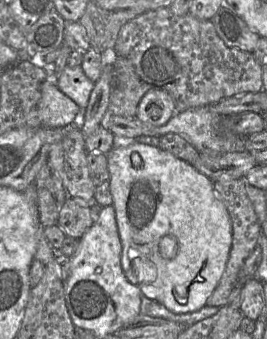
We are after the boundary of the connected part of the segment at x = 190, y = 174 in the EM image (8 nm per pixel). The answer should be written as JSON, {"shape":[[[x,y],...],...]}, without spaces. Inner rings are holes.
{"shape":[[[137,141],[117,144],[107,153],[107,158],[112,205],[122,246],[121,266],[128,281],[139,285],[144,296],[161,303],[175,314],[195,312],[206,306],[207,299],[222,277],[232,246],[231,218],[214,190],[213,181],[172,153]],[[166,235],[174,236],[178,243],[178,253],[173,259],[162,257],[158,248]],[[138,257],[145,257],[156,266],[157,276],[152,283],[138,283],[132,266],[134,258]]]}

